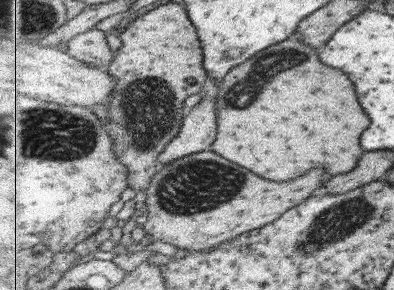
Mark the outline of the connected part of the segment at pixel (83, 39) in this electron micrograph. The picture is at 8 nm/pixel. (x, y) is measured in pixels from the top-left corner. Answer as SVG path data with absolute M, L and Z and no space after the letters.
M90 29L83 33L68 42L67 49L70 53L76 56L78 60L98 68L104 68L103 66L113 62L116 52L108 42L109 32Z

